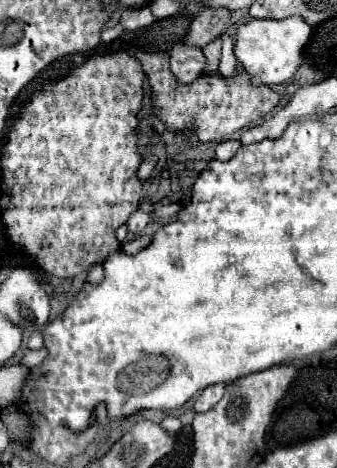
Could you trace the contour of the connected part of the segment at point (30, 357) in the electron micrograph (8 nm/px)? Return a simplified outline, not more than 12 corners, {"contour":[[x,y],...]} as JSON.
{"contour":[[45,347],[37,351],[27,349],[20,363],[31,369],[47,357]]}

